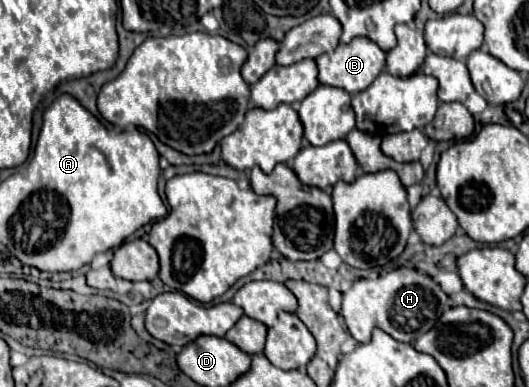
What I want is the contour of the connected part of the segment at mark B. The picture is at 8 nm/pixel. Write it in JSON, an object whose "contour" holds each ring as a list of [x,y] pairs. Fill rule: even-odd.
{"contour":[[[354,38],[350,44],[340,44],[332,54],[322,54],[316,58],[318,64],[318,80],[326,86],[336,86],[342,90],[348,90],[350,94],[366,90],[376,76],[386,68],[386,54],[368,38]]]}

